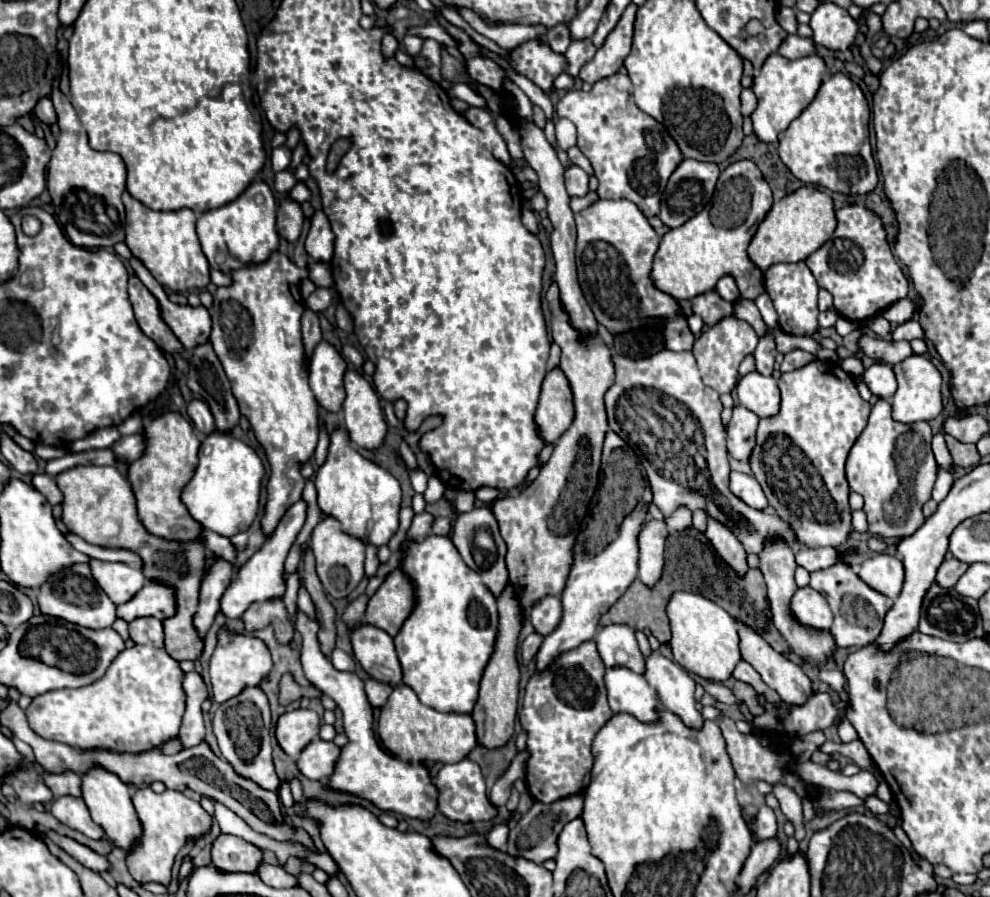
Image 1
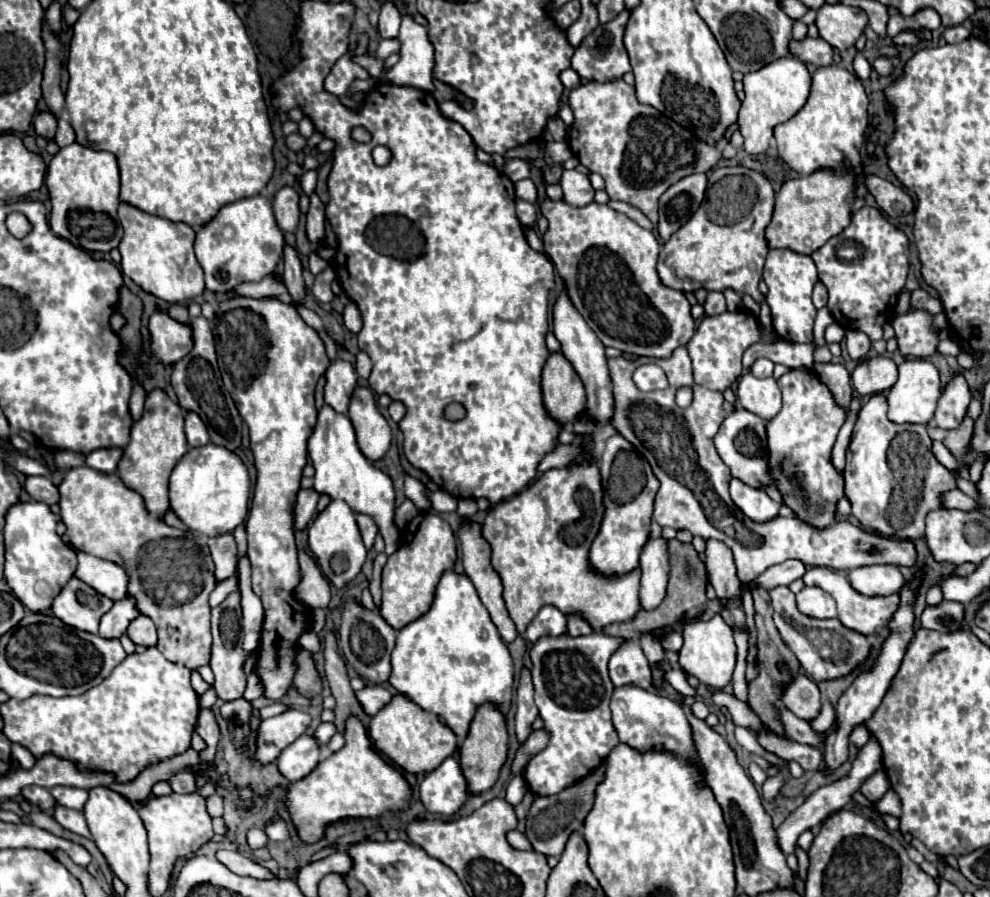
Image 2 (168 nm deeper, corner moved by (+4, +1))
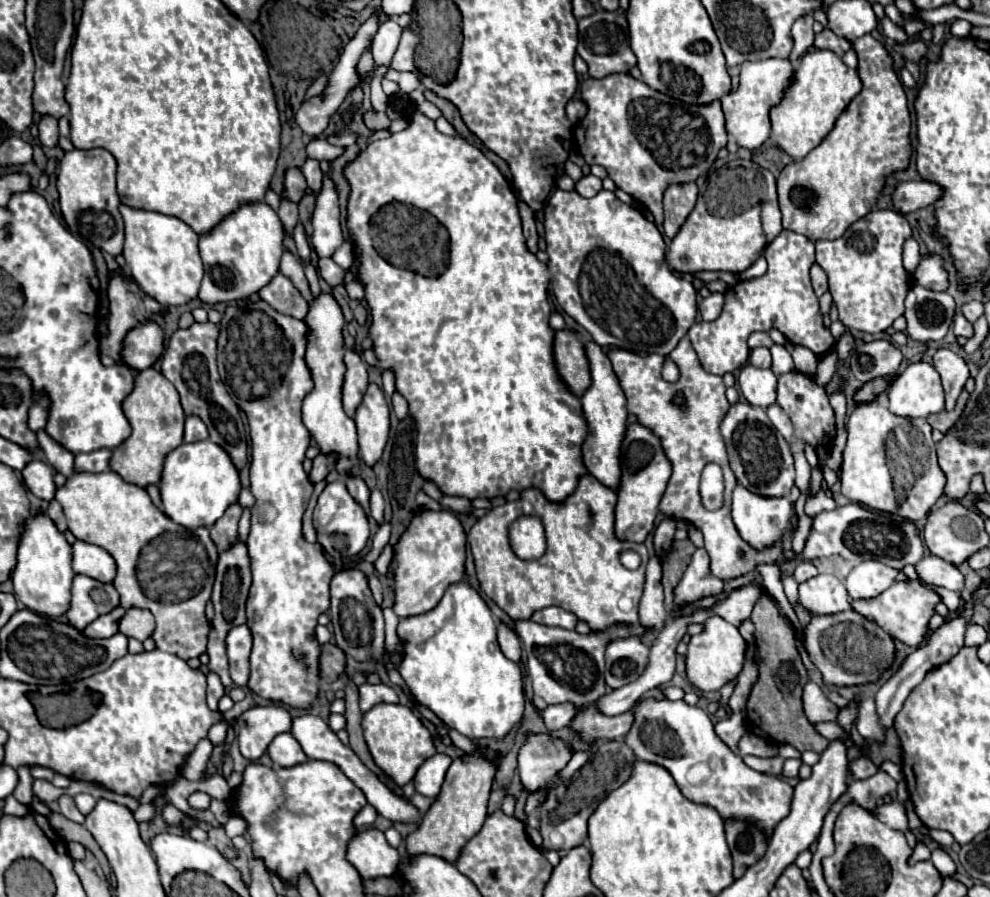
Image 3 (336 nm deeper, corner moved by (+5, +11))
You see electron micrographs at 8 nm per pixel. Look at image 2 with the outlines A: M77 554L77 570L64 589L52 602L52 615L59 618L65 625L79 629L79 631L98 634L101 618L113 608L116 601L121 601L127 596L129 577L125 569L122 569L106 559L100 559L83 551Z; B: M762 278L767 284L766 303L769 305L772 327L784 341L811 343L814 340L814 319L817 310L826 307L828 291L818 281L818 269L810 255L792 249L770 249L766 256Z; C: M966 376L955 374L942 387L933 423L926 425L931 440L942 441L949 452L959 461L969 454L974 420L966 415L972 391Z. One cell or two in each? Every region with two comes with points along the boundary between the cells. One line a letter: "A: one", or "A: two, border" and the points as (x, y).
A: two, border (73, 576), (78, 577), (98, 592), (108, 596), (113, 602)
B: two, border (818, 281), (811, 291), (811, 300), (817, 309)
C: two, border (966, 415), (954, 428), (945, 429), (932, 424)

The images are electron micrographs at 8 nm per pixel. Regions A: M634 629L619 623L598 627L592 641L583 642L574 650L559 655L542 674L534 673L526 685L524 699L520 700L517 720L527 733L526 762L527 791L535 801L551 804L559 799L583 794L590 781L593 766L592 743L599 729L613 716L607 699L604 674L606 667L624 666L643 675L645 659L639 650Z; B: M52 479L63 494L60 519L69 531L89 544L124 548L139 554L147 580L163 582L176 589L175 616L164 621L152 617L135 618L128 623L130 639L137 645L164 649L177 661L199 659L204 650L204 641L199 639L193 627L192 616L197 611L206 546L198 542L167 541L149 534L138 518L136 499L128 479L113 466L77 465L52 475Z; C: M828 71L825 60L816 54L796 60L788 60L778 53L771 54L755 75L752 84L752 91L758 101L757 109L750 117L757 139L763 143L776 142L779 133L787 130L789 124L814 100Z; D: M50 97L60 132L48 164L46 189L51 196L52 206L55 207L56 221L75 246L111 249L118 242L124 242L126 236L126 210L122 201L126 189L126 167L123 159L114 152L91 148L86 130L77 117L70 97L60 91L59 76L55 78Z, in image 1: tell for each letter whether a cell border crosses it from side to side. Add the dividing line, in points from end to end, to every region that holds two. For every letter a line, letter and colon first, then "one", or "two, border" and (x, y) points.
A: two, border (594, 640), (596, 652), (605, 667)
B: two, border (162, 621), (164, 635), (164, 648)
C: one
D: one

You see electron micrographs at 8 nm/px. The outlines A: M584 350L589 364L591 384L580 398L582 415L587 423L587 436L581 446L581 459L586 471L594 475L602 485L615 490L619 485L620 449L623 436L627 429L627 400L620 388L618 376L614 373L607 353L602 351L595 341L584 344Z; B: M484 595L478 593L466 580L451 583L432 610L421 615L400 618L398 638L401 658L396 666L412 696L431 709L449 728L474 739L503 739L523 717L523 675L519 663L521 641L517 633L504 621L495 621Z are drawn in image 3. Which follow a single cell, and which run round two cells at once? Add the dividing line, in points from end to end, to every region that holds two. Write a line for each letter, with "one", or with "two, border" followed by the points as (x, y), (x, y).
A: one
B: two, border (496, 621), (496, 639), (501, 652), (518, 664)

